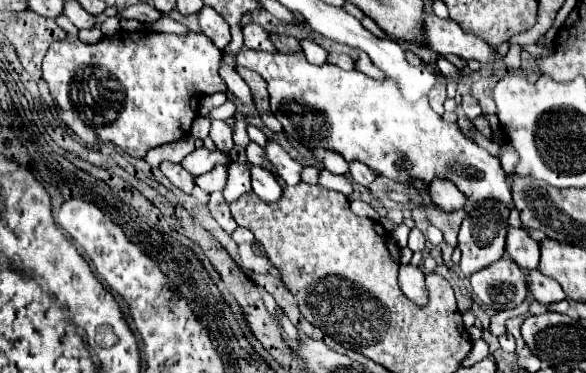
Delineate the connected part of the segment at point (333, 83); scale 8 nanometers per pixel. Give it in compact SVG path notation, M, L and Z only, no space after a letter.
M242 47L240 55L230 57L226 55L226 61L232 65L242 65L246 69L252 69L264 77L268 83L270 103L276 119L282 123L284 133L290 135L296 143L302 143L308 149L330 149L340 153L346 161L362 161L378 175L388 177L394 183L412 183L414 179L422 181L424 185L430 185L436 177L452 181L466 197L468 201L484 201L488 197L508 203L512 207L512 193L508 187L508 175L500 167L500 161L490 155L486 149L478 147L472 139L468 139L456 123L444 121L438 113L434 113L428 105L428 99L422 97L416 103L408 103L396 83L392 79L370 79L364 73L352 69L344 71L336 65L324 63L324 65L312 65L306 61L304 53L266 53L266 51L254 51L248 47Z

